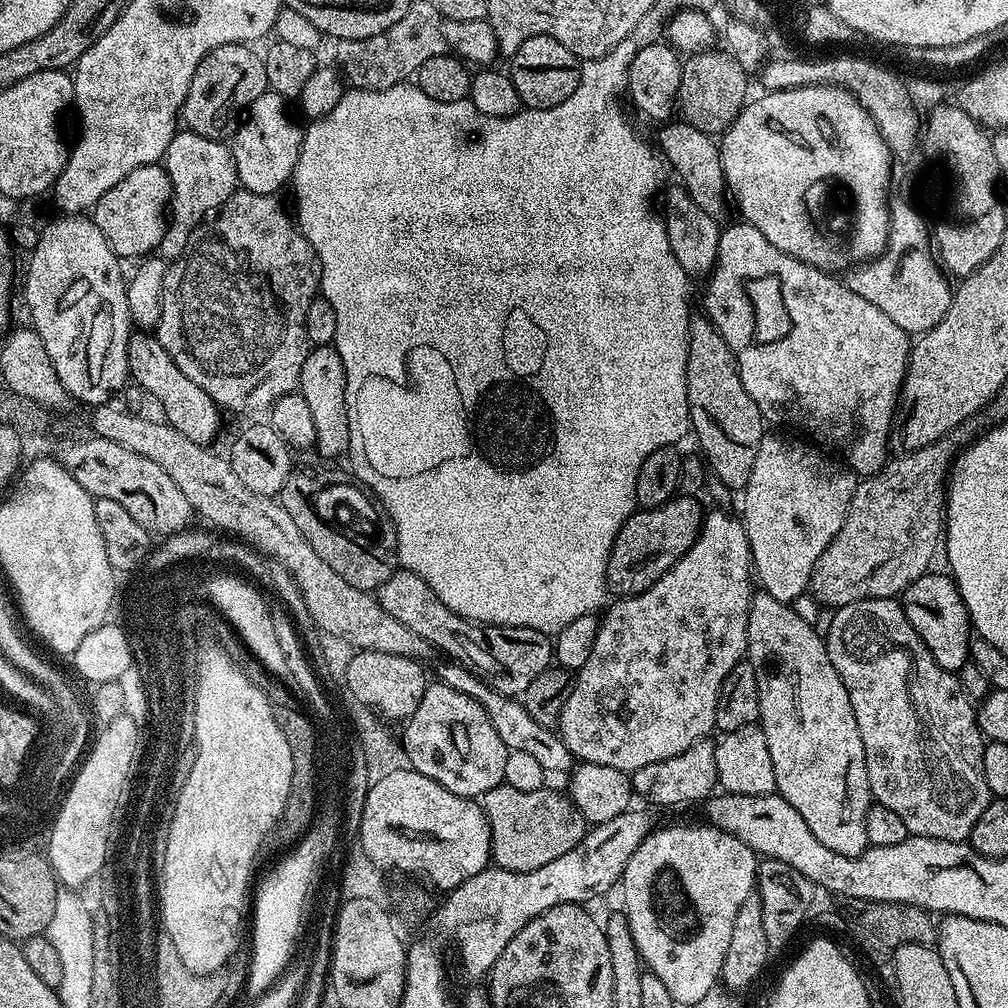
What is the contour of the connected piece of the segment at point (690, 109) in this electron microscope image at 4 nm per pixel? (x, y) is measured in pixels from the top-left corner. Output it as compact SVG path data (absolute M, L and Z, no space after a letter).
M705 50L691 53L680 65L680 98L678 112L683 123L709 134L722 134L738 118L748 103L749 73L744 71L727 50Z

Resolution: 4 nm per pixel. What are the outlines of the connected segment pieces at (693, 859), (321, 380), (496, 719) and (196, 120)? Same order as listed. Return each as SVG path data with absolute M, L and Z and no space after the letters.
M707 822L672 824L669 828L655 827L640 843L638 850L634 850L630 862L626 862L622 877L622 911L628 918L643 965L661 979L677 1005L691 1006L717 987L738 906L746 902L757 884L757 853L734 834Z
M322 344L309 351L306 362L302 362L298 391L302 398L306 398L310 414L314 417L315 451L320 451L324 456L343 457L347 453L350 438L346 406L346 366L342 366L342 358L332 344Z
M459 662L444 663L448 664L444 664L440 668L439 683L450 686L454 690L462 690L462 694L477 700L482 706L482 710L486 710L490 722L494 722L494 730L498 730L498 738L502 738L502 742L508 749L514 752L526 750L526 754L532 755L548 774L564 771L567 773L573 767L573 754L565 746L562 737L553 729L534 722L534 718L527 713L519 699L504 696L498 690L494 690L471 667Z
M227 44L218 46L200 60L198 70L194 70L194 78L190 82L190 90L186 94L182 109L182 124L187 131L202 135L203 138L227 141L241 123L242 113L251 108L261 94L269 91L261 53L251 52L250 49L248 44Z

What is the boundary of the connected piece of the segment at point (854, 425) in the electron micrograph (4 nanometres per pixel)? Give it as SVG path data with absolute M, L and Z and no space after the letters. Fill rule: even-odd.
M747 222L739 223L732 224L729 228L725 227L720 233L716 266L712 269L710 279L707 281L709 284L706 312L712 325L719 330L722 338L726 338L726 346L730 346L730 350L734 354L738 374L742 378L742 386L746 386L746 394L750 394L750 398L754 398L758 410L769 425L789 424L792 428L801 428L802 431L809 432L813 436L811 439L817 445L829 444L834 451L841 452L848 459L847 467L857 477L872 476L884 467L890 456L888 435L892 432L892 415L896 412L896 401L900 399L900 387L908 369L909 333L894 326L894 322L890 322L890 318L886 318L886 314L882 314L882 310L878 310L878 306L866 302L866 298L862 298L862 294L854 294L854 290L845 286L843 279L835 280L832 277L835 275L829 274L825 269L810 266L806 262L778 250L778 246L774 246L774 242L768 241L766 234L762 234L762 230L758 230Z

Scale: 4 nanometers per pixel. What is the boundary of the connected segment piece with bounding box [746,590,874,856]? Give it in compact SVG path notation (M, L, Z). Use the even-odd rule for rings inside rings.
M763 590L753 591L748 601L748 651L746 653L747 663L754 666L754 678L758 682L758 706L760 707L760 718L758 726L766 734L766 746L770 746L770 762L774 762L774 778L776 779L776 792L798 814L802 814L802 822L810 826L810 834L822 842L822 846L830 846L834 854L846 854L857 856L862 854L870 846L866 836L866 814L872 807L872 791L866 774L866 750L862 746L862 734L858 734L858 718L854 718L854 706L850 706L850 694L846 694L846 686L842 678L838 678L838 670L834 670L834 662L830 662L828 645L825 637L820 636L795 612L792 604L784 604L778 598L774 598L769 592Z

